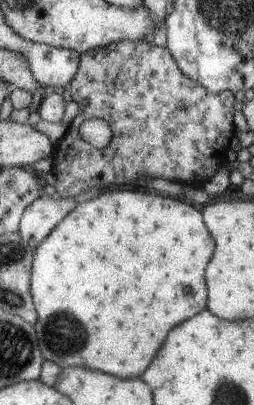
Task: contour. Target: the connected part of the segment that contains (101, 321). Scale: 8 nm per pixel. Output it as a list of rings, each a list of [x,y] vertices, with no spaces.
[[[136,188],[118,189],[118,191],[106,189],[103,194],[98,194],[91,200],[82,198],[81,202],[52,229],[50,235],[38,245],[34,245],[34,248],[29,286],[33,304],[38,313],[38,321],[36,321],[36,329],[40,329],[38,342],[40,349],[44,349],[44,359],[50,359],[58,363],[60,367],[78,365],[78,367],[88,367],[88,369],[100,369],[104,373],[125,380],[142,377],[142,371],[148,369],[150,361],[154,359],[154,355],[166,341],[171,329],[207,309],[206,269],[215,250],[214,238],[203,220],[203,213],[194,209],[192,205],[184,203],[184,199],[172,199],[172,196],[160,197],[154,193],[136,191]]]

